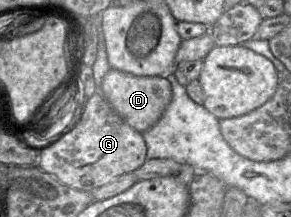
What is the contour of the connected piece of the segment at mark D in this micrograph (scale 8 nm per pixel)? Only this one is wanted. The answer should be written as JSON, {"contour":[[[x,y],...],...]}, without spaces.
{"contour":[[[112,68],[102,80],[101,93],[114,111],[140,133],[144,133],[160,120],[172,100],[172,86],[166,78],[135,76]]]}

